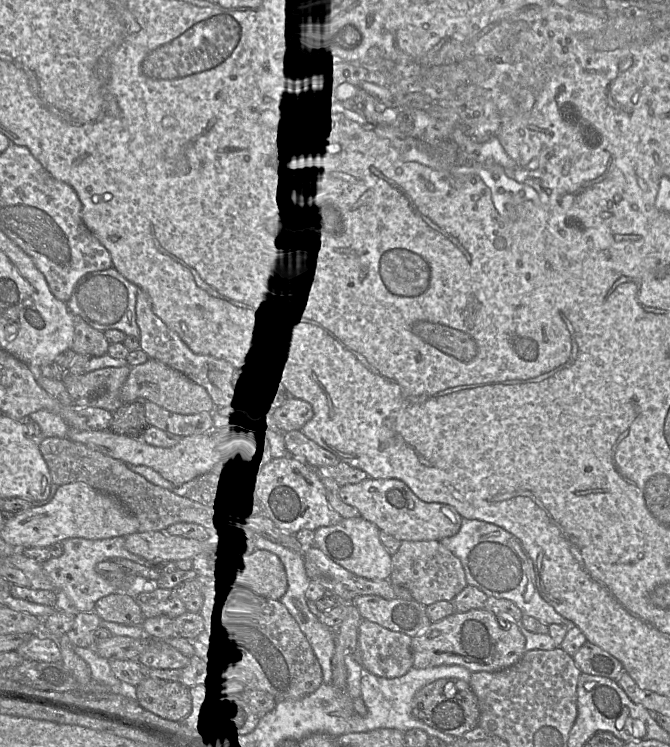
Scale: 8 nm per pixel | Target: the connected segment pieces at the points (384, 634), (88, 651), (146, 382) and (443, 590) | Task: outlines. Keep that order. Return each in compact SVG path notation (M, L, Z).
M362 619L358 628L356 660L365 671L398 678L413 667L412 637Z
M74 646L74 651L90 667L93 680L110 687L111 693L121 694L132 700L137 700L135 687L117 679L111 670L109 662L100 657L94 647Z
M151 358L143 364L133 366L121 388L123 403L135 402L138 397L145 398L170 412L184 415L211 412L214 409L214 403L203 386L193 382L181 372Z
M438 540L401 541L398 551L391 556L389 581L408 591L424 606L452 601L468 585L461 561Z

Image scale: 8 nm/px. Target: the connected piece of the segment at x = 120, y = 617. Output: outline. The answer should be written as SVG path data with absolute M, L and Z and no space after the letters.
M114 593L99 599L94 611L104 621L125 626L142 627L145 620L135 600L126 594Z

